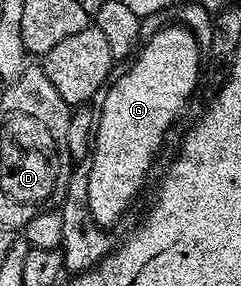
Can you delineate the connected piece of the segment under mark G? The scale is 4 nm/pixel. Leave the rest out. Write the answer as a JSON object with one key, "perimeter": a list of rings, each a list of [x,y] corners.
{"perimeter":[[[169,25],[153,34],[149,41],[134,54],[131,66],[106,86],[104,105],[97,111],[97,124],[93,134],[93,148],[89,154],[92,170],[89,173],[89,211],[98,225],[110,227],[131,205],[131,200],[139,193],[155,152],[163,145],[171,124],[179,117],[179,112],[187,105],[201,81],[201,45],[185,27]]]}

